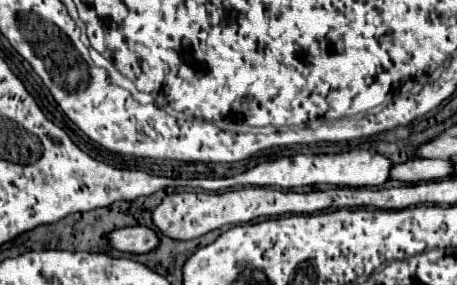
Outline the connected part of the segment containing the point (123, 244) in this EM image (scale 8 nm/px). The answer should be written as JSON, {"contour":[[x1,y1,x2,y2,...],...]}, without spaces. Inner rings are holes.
{"contour":[[123,227,107,235,109,247,123,253,149,253,157,247,157,235,147,227]]}

